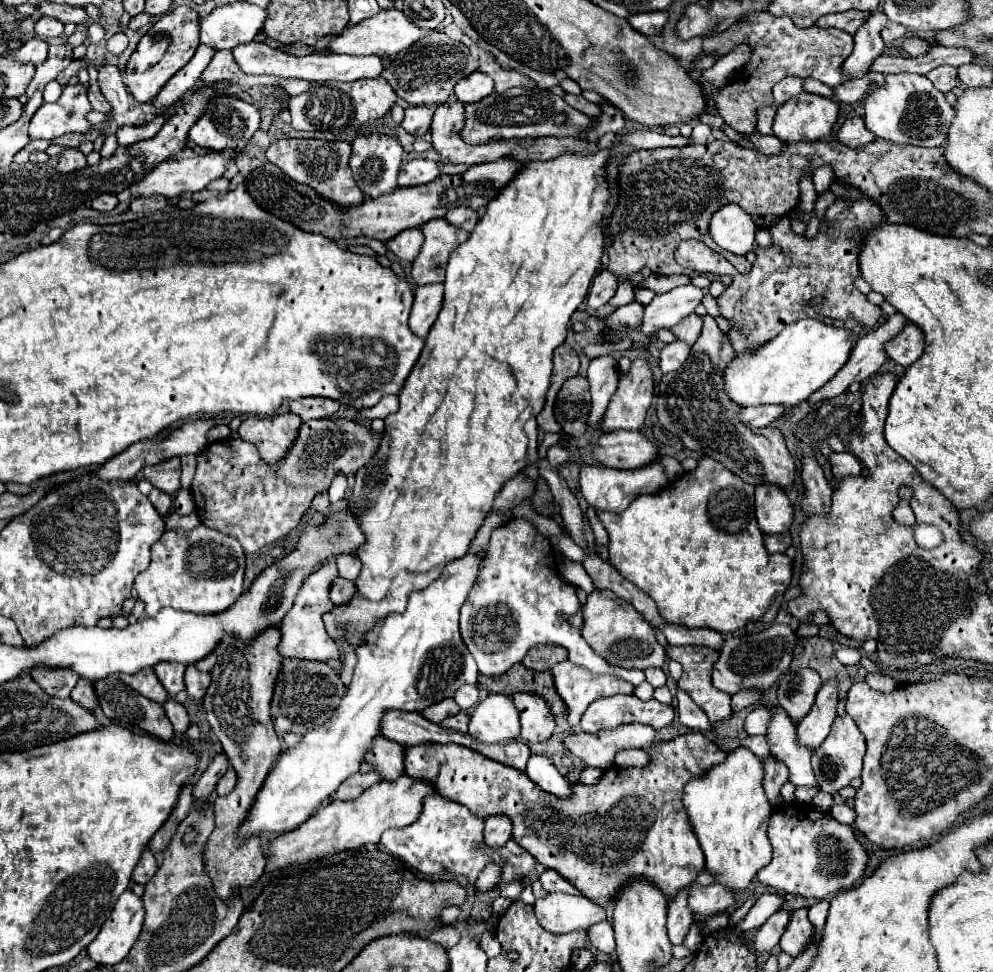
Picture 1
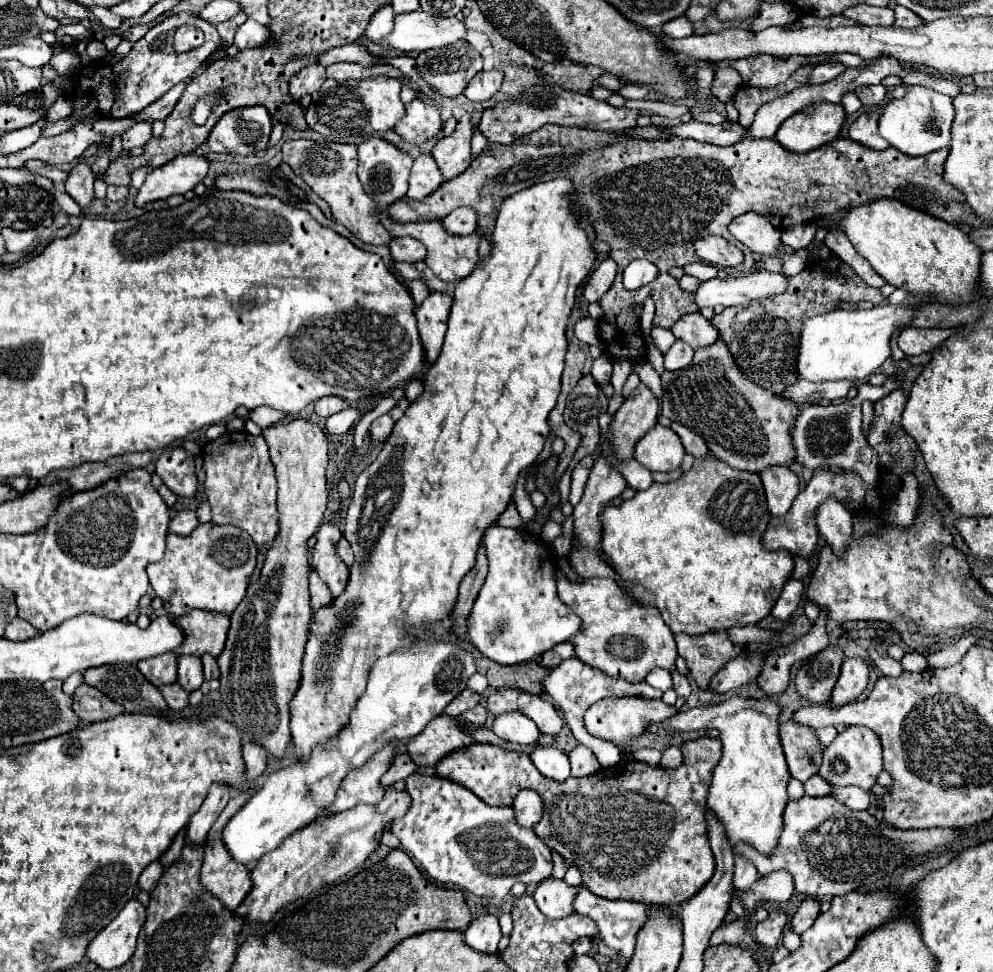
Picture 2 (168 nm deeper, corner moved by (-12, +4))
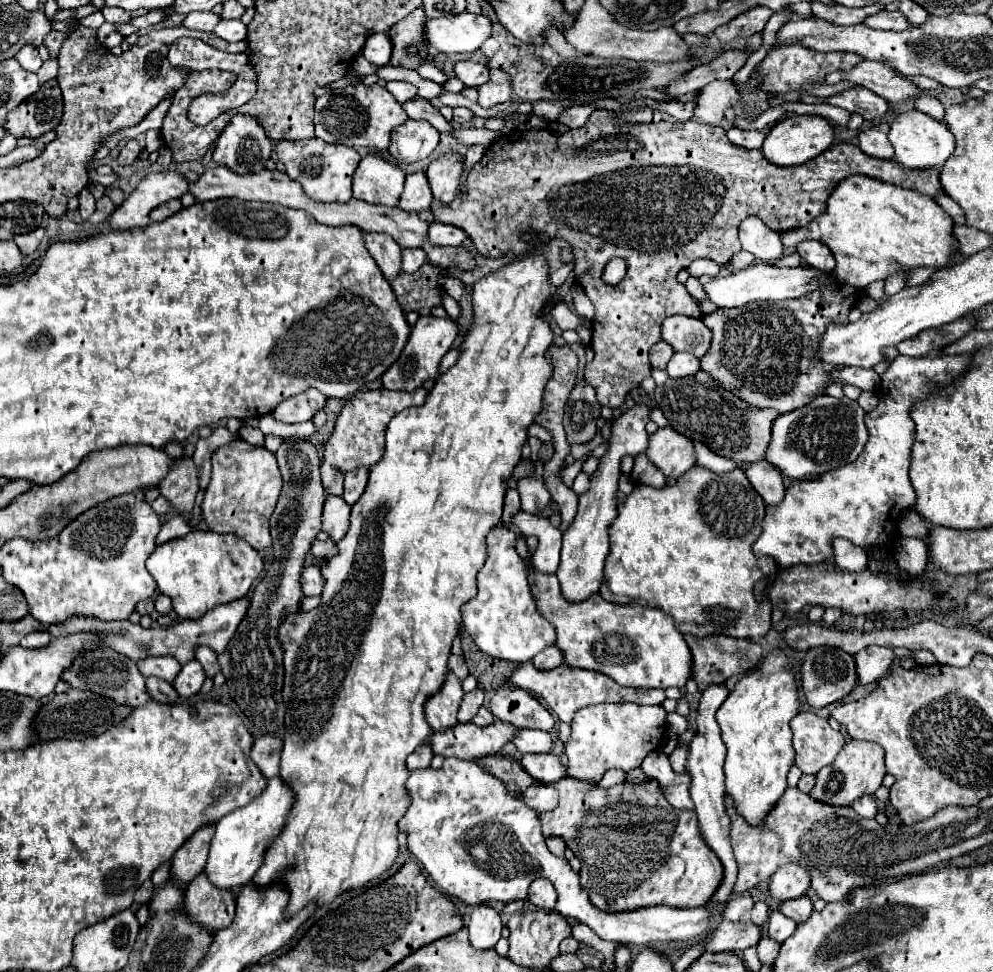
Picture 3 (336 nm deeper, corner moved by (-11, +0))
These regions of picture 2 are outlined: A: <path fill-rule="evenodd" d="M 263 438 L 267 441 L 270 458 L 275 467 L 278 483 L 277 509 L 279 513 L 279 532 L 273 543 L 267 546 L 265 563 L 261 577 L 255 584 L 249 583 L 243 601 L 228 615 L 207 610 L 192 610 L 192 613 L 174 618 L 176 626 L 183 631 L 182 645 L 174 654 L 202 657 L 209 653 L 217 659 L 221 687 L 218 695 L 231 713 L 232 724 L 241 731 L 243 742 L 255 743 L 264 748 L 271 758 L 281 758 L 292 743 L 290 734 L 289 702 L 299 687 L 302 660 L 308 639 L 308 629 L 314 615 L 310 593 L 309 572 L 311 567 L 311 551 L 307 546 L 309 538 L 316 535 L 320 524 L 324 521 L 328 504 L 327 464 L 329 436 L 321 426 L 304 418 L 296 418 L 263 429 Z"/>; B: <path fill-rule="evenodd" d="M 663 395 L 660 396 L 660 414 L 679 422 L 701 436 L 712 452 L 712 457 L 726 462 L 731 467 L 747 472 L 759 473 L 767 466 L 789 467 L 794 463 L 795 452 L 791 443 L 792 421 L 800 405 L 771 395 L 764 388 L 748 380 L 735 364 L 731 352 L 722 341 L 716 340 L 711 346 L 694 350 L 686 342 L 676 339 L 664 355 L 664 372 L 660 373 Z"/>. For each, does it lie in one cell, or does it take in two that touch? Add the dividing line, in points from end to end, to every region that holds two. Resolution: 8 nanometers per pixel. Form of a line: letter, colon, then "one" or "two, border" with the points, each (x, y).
A: two, border (230, 615), (225, 642), (216, 658)
B: two, border (694, 350), (689, 365), (678, 370), (664, 371)

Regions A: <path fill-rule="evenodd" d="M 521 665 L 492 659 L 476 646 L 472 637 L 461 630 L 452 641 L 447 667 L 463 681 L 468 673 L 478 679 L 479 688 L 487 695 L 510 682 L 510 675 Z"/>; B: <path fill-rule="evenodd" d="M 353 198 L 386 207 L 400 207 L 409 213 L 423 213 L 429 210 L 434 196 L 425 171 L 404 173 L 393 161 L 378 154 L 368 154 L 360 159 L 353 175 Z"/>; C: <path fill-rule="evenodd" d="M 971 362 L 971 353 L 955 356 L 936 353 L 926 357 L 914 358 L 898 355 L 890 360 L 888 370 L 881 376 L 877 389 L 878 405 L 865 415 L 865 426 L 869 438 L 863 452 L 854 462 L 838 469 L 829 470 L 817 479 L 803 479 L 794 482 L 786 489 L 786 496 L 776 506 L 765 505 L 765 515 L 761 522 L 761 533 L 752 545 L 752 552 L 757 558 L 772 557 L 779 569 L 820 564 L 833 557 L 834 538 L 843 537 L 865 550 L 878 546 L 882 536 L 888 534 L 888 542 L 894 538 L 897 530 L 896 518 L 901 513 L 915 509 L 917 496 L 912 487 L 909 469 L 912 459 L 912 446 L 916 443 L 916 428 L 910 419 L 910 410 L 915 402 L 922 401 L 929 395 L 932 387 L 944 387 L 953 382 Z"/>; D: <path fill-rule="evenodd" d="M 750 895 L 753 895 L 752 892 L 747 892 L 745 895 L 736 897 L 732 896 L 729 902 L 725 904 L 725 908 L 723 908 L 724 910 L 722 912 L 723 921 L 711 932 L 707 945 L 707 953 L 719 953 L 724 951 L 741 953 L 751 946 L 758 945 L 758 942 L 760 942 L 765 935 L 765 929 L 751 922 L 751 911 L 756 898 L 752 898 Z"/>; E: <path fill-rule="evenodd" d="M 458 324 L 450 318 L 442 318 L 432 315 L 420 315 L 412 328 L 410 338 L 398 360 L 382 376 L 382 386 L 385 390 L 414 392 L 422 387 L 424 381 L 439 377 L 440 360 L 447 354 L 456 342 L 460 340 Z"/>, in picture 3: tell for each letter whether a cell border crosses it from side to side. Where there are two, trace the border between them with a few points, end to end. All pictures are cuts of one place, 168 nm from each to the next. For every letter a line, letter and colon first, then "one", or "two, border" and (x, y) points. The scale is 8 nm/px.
A: two, border (460, 632), (460, 646), (469, 672)
B: two, border (407, 174), (404, 177), (398, 200), (399, 206)
C: one
D: two, border (723, 920), (737, 921), (750, 922)
E: one

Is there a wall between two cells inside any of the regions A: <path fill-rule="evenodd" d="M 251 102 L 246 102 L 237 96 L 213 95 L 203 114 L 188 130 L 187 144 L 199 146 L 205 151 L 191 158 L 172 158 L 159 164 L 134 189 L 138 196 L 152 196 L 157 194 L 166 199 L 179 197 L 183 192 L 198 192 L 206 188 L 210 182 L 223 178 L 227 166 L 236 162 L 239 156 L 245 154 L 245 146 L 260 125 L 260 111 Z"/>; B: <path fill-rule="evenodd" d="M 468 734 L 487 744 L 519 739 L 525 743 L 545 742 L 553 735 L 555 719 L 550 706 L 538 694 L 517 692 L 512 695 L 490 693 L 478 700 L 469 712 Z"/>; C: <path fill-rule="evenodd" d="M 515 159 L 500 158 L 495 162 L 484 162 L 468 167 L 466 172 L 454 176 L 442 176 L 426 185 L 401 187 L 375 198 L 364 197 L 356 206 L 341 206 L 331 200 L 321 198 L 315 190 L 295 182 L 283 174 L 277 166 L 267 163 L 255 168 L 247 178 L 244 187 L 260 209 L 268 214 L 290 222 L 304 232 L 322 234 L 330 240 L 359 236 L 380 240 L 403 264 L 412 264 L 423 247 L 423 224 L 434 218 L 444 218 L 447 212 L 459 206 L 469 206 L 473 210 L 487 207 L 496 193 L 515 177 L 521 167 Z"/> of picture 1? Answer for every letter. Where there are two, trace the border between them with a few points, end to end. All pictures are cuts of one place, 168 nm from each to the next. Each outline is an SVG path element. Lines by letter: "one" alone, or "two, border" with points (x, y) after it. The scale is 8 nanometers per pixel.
A: two, border (244, 147), (224, 148), (205, 151)
B: two, border (512, 695), (512, 701), (519, 716), (519, 738)
C: two, border (421, 227), (409, 227), (400, 231), (385, 243)

